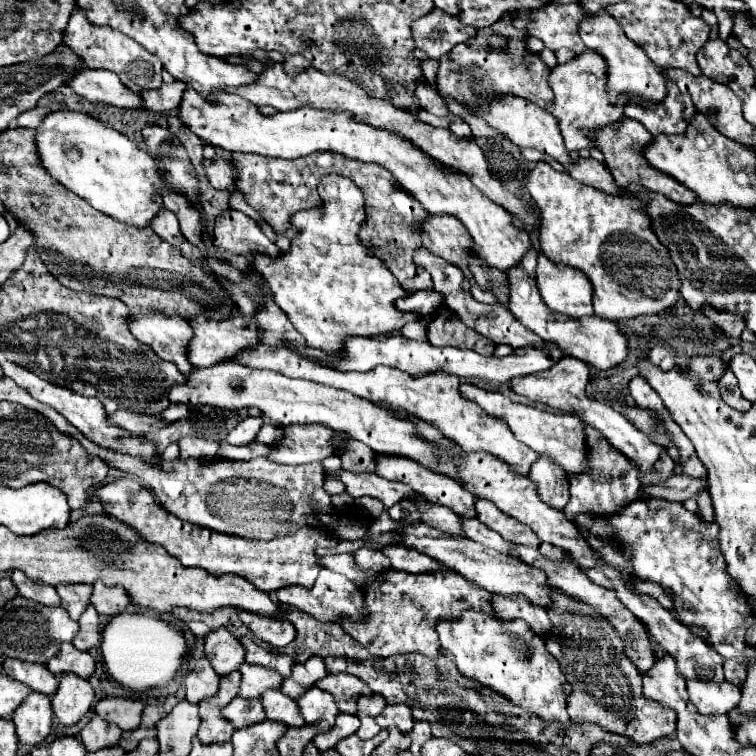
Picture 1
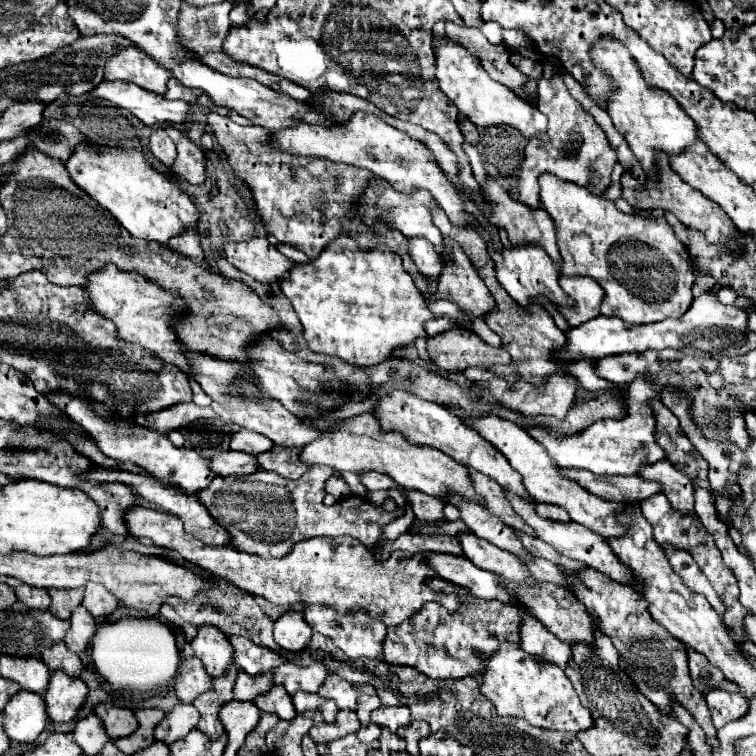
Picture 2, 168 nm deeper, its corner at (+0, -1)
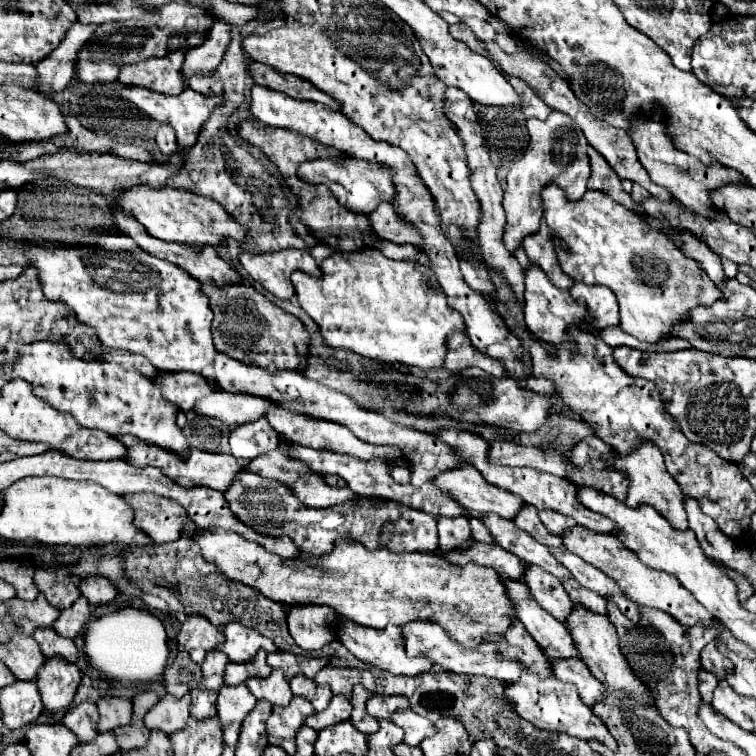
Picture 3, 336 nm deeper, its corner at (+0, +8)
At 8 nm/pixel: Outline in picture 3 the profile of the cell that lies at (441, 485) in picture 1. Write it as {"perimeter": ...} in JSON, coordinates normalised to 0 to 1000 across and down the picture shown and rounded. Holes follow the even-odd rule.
{"perimeter":[[[640,683],[638,690],[646,696],[648,706],[653,709],[653,714],[669,728],[677,730],[683,735],[688,735],[688,741],[714,749],[717,754],[733,759],[735,765],[754,767],[757,759],[754,754],[749,754],[733,735],[730,730],[717,722],[714,717],[709,717],[704,709],[698,709],[693,701],[688,701],[680,690],[675,688],[661,688],[661,683]]]}

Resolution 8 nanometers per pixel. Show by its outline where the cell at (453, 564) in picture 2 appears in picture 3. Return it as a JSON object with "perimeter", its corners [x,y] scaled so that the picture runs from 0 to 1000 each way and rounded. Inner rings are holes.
{"perimeter":[[[669,767],[667,772],[672,778],[672,788],[677,788],[677,796],[683,799],[685,820],[698,831],[701,841],[728,873],[767,870],[762,849],[746,831],[746,825],[741,825],[738,820],[733,820],[733,815],[714,804],[690,770]]]}

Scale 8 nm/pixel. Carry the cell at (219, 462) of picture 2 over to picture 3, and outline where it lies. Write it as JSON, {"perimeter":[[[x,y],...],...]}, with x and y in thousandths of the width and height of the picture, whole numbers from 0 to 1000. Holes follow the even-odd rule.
{"perimeter":[[[370,593],[339,606],[339,608],[331,608],[328,614],[328,622],[341,627],[341,630],[349,630],[349,632],[360,632],[360,635],[368,635],[373,638],[376,643],[381,643],[386,648],[386,653],[407,672],[437,672],[437,669],[444,669],[444,667],[455,667],[455,664],[468,664],[474,661],[474,656],[458,643],[458,646],[439,646],[429,638],[429,630],[415,624],[410,616],[405,616],[402,611],[394,611],[394,608],[381,608],[376,603],[376,598],[370,598]]]}

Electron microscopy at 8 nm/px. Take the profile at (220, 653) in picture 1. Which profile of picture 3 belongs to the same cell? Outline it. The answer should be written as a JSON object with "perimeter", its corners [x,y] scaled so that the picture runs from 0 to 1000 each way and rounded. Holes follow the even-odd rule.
{"perimeter":[[[249,812],[233,847],[251,865],[251,870],[265,878],[275,860],[283,860],[288,852],[296,849],[296,839],[270,815]]]}

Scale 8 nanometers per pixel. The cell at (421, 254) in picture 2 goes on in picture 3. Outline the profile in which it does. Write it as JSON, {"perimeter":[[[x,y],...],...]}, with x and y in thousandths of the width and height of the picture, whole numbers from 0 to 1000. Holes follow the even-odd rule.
{"perimeter":[[[503,267],[497,272],[497,278],[492,278],[487,283],[489,294],[492,294],[492,302],[495,307],[503,312],[503,315],[511,315],[516,320],[524,320],[524,323],[556,323],[556,307],[550,307],[548,302],[540,302],[540,296],[529,294],[519,270],[516,267]]]}

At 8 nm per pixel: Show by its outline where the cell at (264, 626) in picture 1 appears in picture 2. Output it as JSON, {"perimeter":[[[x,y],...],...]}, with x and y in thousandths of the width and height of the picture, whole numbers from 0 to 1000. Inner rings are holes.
{"perimeter":[[[381,808],[362,821],[362,848],[378,861],[399,861],[410,848],[413,832],[402,821],[399,808]]]}

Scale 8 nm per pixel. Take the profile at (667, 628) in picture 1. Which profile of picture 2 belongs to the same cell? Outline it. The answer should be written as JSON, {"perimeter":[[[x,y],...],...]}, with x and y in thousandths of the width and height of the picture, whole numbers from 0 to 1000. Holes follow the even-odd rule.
{"perimeter":[[[910,856],[907,858],[907,866],[910,866],[910,882],[913,882],[913,896],[918,901],[918,909],[926,914],[926,917],[934,917],[937,911],[942,909],[950,909],[952,903],[958,903],[958,890],[952,890],[952,885],[942,882],[939,874],[926,866],[921,858]]]}

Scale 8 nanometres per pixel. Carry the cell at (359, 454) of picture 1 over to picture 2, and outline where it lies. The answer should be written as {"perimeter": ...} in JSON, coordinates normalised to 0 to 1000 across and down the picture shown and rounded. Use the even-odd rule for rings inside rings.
{"perimeter":[[[476,623],[474,631],[476,631],[476,636],[481,639],[481,644],[487,649],[497,649],[497,647],[524,647],[526,644],[519,631],[508,628],[503,623]]]}

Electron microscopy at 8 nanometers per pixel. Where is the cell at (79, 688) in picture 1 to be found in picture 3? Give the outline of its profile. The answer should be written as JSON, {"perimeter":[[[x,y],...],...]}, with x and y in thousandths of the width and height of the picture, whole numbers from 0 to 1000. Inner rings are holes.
{"perimeter":[[[69,868],[56,878],[48,905],[63,939],[90,937],[106,905],[106,886],[82,868]]]}

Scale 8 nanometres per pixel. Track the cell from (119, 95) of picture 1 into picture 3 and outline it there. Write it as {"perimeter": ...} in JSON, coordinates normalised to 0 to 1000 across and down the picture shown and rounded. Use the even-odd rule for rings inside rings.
{"perimeter":[[[172,114],[172,116],[161,119],[161,127],[167,132],[172,132],[175,138],[180,138],[185,146],[190,146],[198,156],[225,164],[235,177],[235,193],[238,193],[238,201],[243,201],[243,204],[259,190],[262,175],[265,175],[267,164],[275,159],[278,148],[296,135],[294,127],[270,127],[270,124],[262,124],[262,122],[251,119],[251,116],[246,116],[241,124],[233,124],[233,127],[212,127],[209,122]]]}

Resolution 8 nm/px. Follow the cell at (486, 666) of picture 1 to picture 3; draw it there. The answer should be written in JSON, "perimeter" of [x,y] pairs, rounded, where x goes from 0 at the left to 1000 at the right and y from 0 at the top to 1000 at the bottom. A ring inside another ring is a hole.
{"perimeter":[[[696,889],[688,897],[688,902],[669,907],[669,923],[693,952],[704,955],[712,963],[720,963],[728,968],[746,968],[751,974],[762,974],[770,979],[788,976],[791,981],[802,984],[807,992],[815,992],[815,979],[807,974],[799,955],[791,947],[786,947],[786,942],[780,937],[772,937],[770,926],[765,923],[765,915],[762,915],[762,910],[757,910],[757,905],[743,905],[735,897],[717,899],[714,894],[704,894]]]}

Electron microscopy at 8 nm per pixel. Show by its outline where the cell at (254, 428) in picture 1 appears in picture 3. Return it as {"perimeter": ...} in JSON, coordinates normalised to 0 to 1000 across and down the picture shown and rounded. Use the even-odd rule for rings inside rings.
{"perimeter":[[[352,553],[339,558],[317,561],[304,571],[304,593],[312,606],[339,606],[368,593],[368,571],[354,561]]]}

